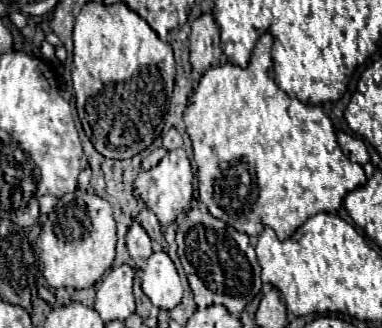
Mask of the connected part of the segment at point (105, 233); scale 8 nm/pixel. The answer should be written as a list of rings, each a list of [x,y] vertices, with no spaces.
[[[81,188],[63,194],[41,228],[39,250],[43,276],[53,288],[71,286],[81,290],[93,286],[111,268],[115,258],[115,220],[111,204],[95,192]]]

